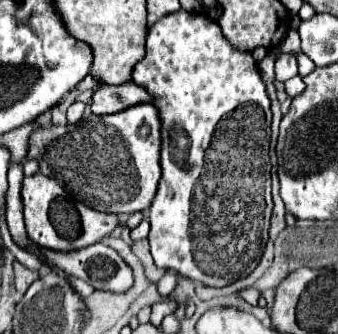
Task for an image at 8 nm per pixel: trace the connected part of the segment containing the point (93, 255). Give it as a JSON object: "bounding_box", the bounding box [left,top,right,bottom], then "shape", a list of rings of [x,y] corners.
{"bounding_box":[32,242,134,292],"shape":[[[32,242],[32,254],[36,254],[40,258],[40,262],[46,266],[46,268],[56,268],[56,270],[62,270],[66,272],[68,276],[74,276],[74,278],[80,278],[80,280],[86,280],[88,284],[92,284],[96,290],[110,290],[110,292],[126,292],[132,284],[134,284],[134,274],[132,274],[132,268],[120,258],[120,254],[98,242],[98,244],[92,244],[92,246],[86,246],[82,250],[72,250],[72,252],[60,252],[60,250],[46,250],[44,246],[38,246]]]}

